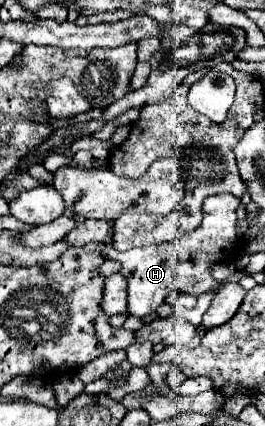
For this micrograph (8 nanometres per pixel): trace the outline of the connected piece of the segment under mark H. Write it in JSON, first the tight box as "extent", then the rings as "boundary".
{"extent":[101,194,241,318],"boundary":[[[215,194],[211,196],[205,204],[203,204],[203,222],[201,226],[189,234],[189,236],[181,236],[173,242],[159,242],[159,244],[149,244],[149,246],[141,246],[141,248],[133,248],[133,250],[125,250],[119,252],[115,250],[111,244],[101,244],[101,254],[105,260],[115,260],[121,264],[121,274],[129,284],[129,304],[127,304],[127,312],[139,318],[145,318],[149,314],[155,314],[157,308],[165,302],[165,296],[173,290],[181,290],[193,296],[201,296],[209,290],[213,290],[217,286],[217,280],[211,276],[209,268],[215,262],[233,262],[239,256],[239,236],[237,236],[237,214],[235,210],[239,208],[241,200],[235,198],[233,194]]]}

